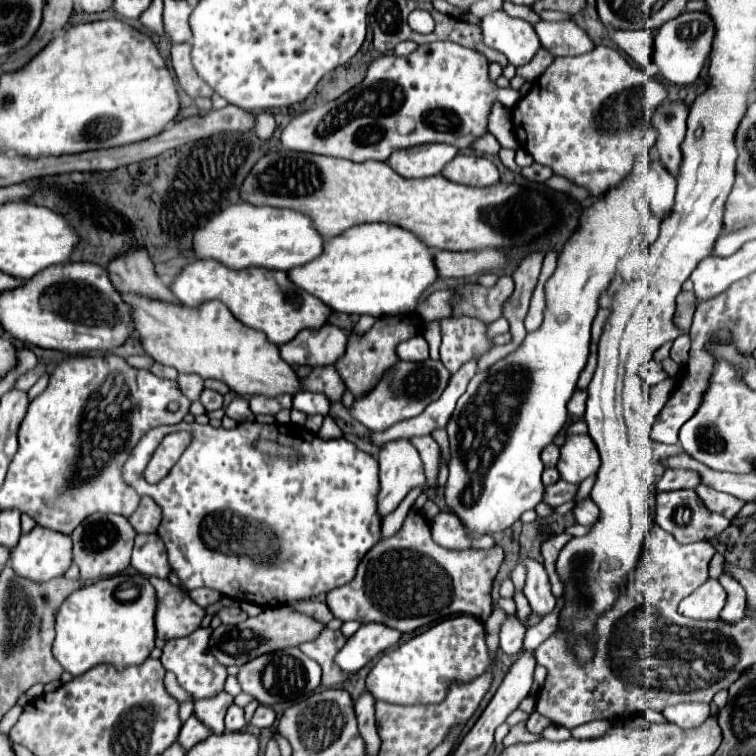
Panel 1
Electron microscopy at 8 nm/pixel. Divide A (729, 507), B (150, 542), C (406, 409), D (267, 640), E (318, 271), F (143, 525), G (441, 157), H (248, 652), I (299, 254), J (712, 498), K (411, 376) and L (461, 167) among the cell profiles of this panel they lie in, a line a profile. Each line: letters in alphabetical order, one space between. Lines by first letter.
A J
B
C K
D H
E
F
G
I
L

